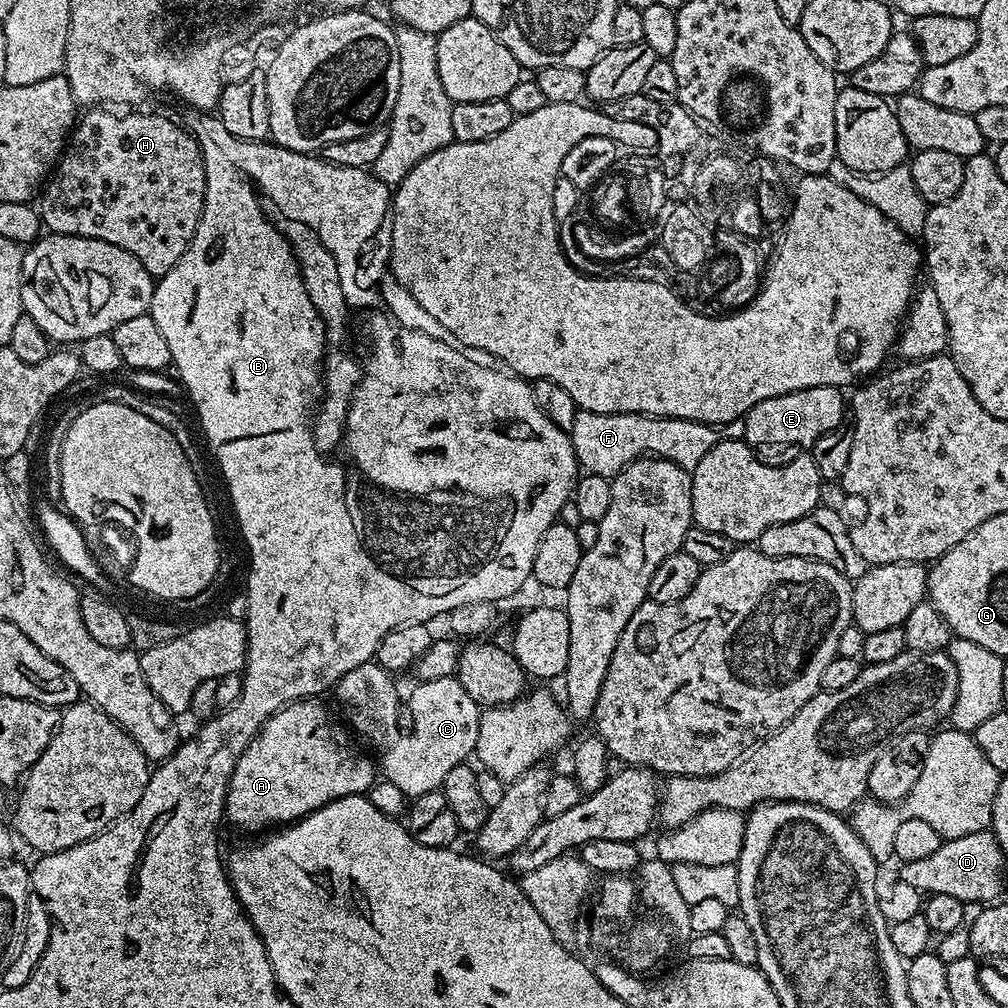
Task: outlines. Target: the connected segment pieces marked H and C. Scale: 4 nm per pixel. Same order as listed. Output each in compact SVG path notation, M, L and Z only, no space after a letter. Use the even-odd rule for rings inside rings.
M92 106L87 109L88 112L77 119L67 141L66 147L60 154L60 159L54 165L54 171L47 177L42 191L39 193L38 211L40 213L41 225L49 233L58 236L81 236L82 238L98 238L102 242L110 242L114 246L122 246L122 250L130 250L142 266L154 278L165 276L174 265L186 254L190 242L196 233L196 227L200 221L200 215L204 209L204 191L206 190L206 174L204 173L204 159L200 153L200 147L195 136L187 128L176 124L172 120L167 120L164 116L155 116L152 112L136 112L140 110L124 110L119 116L119 111L109 110L104 106Z
M375 662L359 664L336 683L334 695L351 731L357 737L365 736L380 751L378 768L383 779L385 776L407 798L415 798L437 791L446 774L475 753L482 708L462 690L455 676L421 680L408 700L412 707L412 733L400 736L396 704L392 701L392 680L389 672Z

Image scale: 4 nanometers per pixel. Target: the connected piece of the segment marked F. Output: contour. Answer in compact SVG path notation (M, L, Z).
M577 411L570 430L576 463L594 476L617 476L630 462L648 457L663 458L686 469L694 469L718 439L717 429L696 420L673 420L663 416L646 416L638 412L626 414L594 414Z

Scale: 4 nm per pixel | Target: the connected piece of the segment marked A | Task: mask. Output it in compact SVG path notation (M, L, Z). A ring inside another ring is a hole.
M312 698L296 700L292 704L287 704L285 708L279 708L260 727L260 732L252 739L250 746L246 746L246 750L234 766L234 774L230 778L228 793L224 799L224 815L227 823L233 829L236 827L244 832L263 833L277 826L294 824L309 816L311 812L317 812L322 806L342 799L343 796L367 793L369 791L367 788L375 782L376 776L378 780L377 769L373 761L371 764L352 745L353 737L349 729L339 719L337 720L320 705L320 702Z

